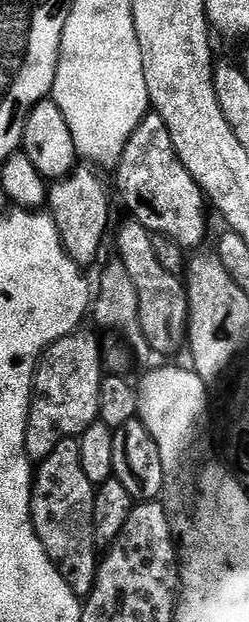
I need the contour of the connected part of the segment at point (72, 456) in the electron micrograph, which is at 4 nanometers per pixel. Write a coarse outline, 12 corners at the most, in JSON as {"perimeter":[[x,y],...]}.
{"perimeter":[[60,442],[30,487],[36,535],[80,599],[100,564],[95,488]]}

